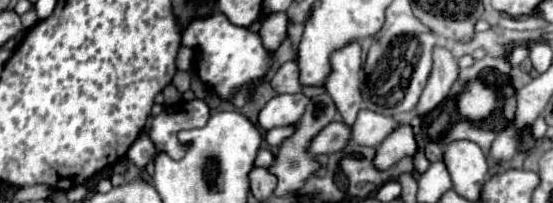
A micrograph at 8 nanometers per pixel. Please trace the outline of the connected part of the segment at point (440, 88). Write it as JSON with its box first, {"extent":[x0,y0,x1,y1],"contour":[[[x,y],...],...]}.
{"extent":[416,46,460,116],"contour":[[[446,46],[434,48],[434,68],[432,68],[428,84],[418,100],[416,114],[426,116],[428,112],[432,112],[448,96],[452,84],[458,80],[458,74],[460,74],[460,70],[458,70],[456,58],[450,54],[450,50]]]}

